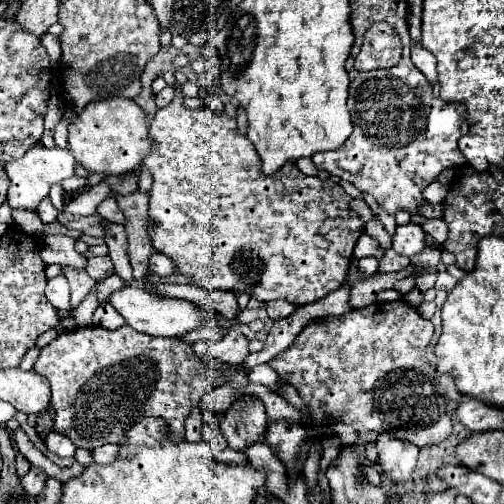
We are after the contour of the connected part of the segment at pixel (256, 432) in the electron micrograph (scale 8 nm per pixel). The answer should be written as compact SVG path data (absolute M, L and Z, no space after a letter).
M246 395L232 403L226 417L220 421L222 435L226 437L228 445L236 451L242 451L246 445L256 443L264 437L266 431L266 411L258 397Z

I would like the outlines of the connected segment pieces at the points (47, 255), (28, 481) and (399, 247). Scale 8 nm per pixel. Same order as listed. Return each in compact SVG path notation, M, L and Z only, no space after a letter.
M46 235L42 239L42 249L40 249L40 257L46 265L50 263L60 263L60 265L70 265L76 269L84 269L86 267L86 257L82 257L76 249L74 249L76 239L70 235Z
M30 467L30 471L28 471L20 481L22 481L22 487L24 487L24 491L26 491L28 495L38 497L38 493L42 491L46 479L48 479L48 475L44 473L44 469L40 469L40 467Z
M406 223L406 225L398 225L394 239L392 239L392 247L406 257L412 257L416 253L422 251L422 247L426 245L424 241L424 231L420 225L414 223Z

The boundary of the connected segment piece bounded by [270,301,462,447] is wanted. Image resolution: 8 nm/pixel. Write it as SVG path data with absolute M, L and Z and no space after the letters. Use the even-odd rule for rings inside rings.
M404 301L372 303L364 307L362 315L360 309L352 309L338 317L328 315L322 319L312 319L308 325L304 325L296 341L276 359L272 359L270 365L276 369L280 379L290 381L298 389L300 397L314 413L316 435L326 435L328 429L332 429L332 425L328 425L324 419L324 413L332 413L346 425L356 425L360 429L360 447L368 441L368 433L384 433L408 425L420 425L422 421L436 421L442 415L452 417L456 413L462 393L458 391L454 377L448 373L438 373L426 357L426 349L433 333L433 324L420 317L420 313ZM360 419L378 419L378 431L366 431Z

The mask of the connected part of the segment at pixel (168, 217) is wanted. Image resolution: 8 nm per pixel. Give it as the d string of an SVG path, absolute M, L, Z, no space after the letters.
M166 71L162 73L162 77L166 79L166 83L170 87L174 87L176 95L174 101L164 107L158 109L158 113L154 115L154 121L150 125L150 139L152 139L152 151L148 153L144 167L152 173L154 183L150 189L150 205L148 205L148 235L152 241L152 247L160 253L164 253L166 257L170 257L174 261L174 269L180 275L188 275L192 279L194 285L204 287L208 291L234 291L234 293L248 293L258 301L276 301L276 299L286 299L292 301L294 305L308 305L314 301L324 299L328 293L340 289L348 277L350 269L350 261L352 261L352 251L356 241L360 239L360 235L364 233L364 221L350 209L350 201L352 197L334 181L330 179L320 179L320 177L308 177L304 175L296 163L286 163L284 167L280 167L280 171L276 171L274 175L264 175L262 173L262 163L260 157L256 155L254 145L250 143L250 139L244 133L238 133L238 123L236 119L230 119L228 115L216 115L212 113L208 107L202 109L186 109L182 105L184 101L184 93L176 83L174 73Z

